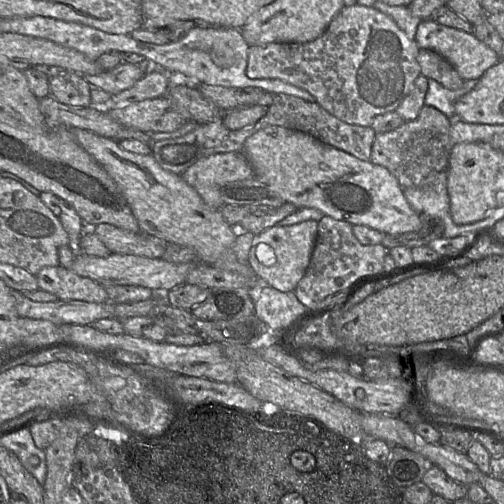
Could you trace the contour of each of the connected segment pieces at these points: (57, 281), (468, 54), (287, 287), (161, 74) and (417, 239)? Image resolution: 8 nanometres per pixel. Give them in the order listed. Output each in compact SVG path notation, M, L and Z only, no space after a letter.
M61 265L43 267L36 278L40 290L54 294L60 300L94 303L109 301L102 285L89 278L79 276Z
M423 19L419 23L414 40L421 49L433 50L445 58L464 81L479 80L500 59L495 51L477 39L473 33L445 26L431 19Z
M304 221L291 226L273 226L254 237L248 254L248 265L262 284L281 292L294 291L304 276L317 238L318 222Z
M153 69L129 89L112 95L108 107L122 107L164 96L173 82L167 72Z
M428 214L419 215L422 227L418 231L403 234L386 234L381 244L387 249L398 246L405 246L411 249L418 246L428 246L430 241L443 237L444 224L442 220Z

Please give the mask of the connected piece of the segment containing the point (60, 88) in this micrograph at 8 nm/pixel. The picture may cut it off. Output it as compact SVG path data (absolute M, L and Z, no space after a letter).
M75 72L49 78L50 96L57 101L79 108L91 105L92 86L87 79Z

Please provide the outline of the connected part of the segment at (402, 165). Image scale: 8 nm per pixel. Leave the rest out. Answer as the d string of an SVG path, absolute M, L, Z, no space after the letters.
M424 105L415 119L405 121L392 131L376 133L370 161L387 168L396 177L403 192L404 188L416 188L430 183L438 173L448 169L454 146L450 139L453 120L437 108Z

